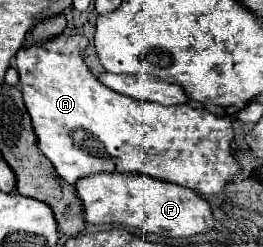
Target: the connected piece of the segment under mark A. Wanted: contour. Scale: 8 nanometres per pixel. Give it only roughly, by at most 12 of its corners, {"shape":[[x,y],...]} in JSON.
{"shape":[[84,35],[16,53],[58,175],[200,195],[240,167],[232,121],[102,85]]}

